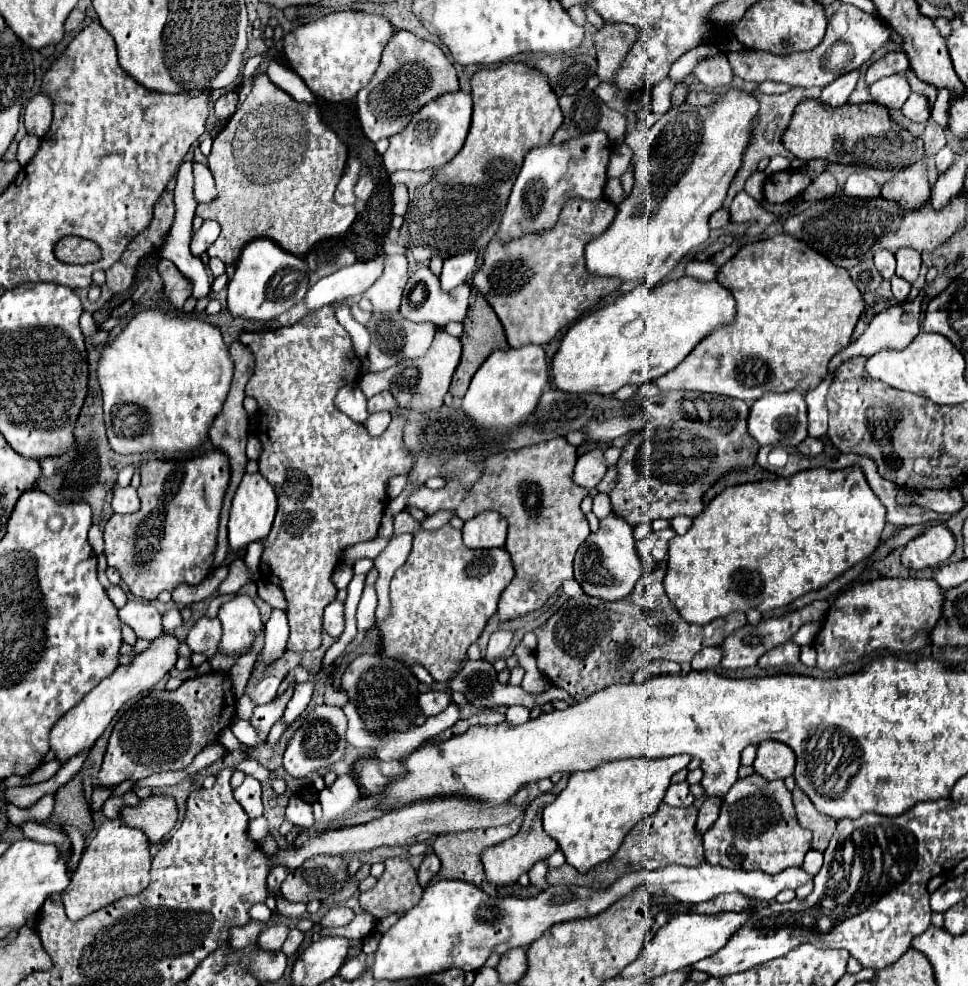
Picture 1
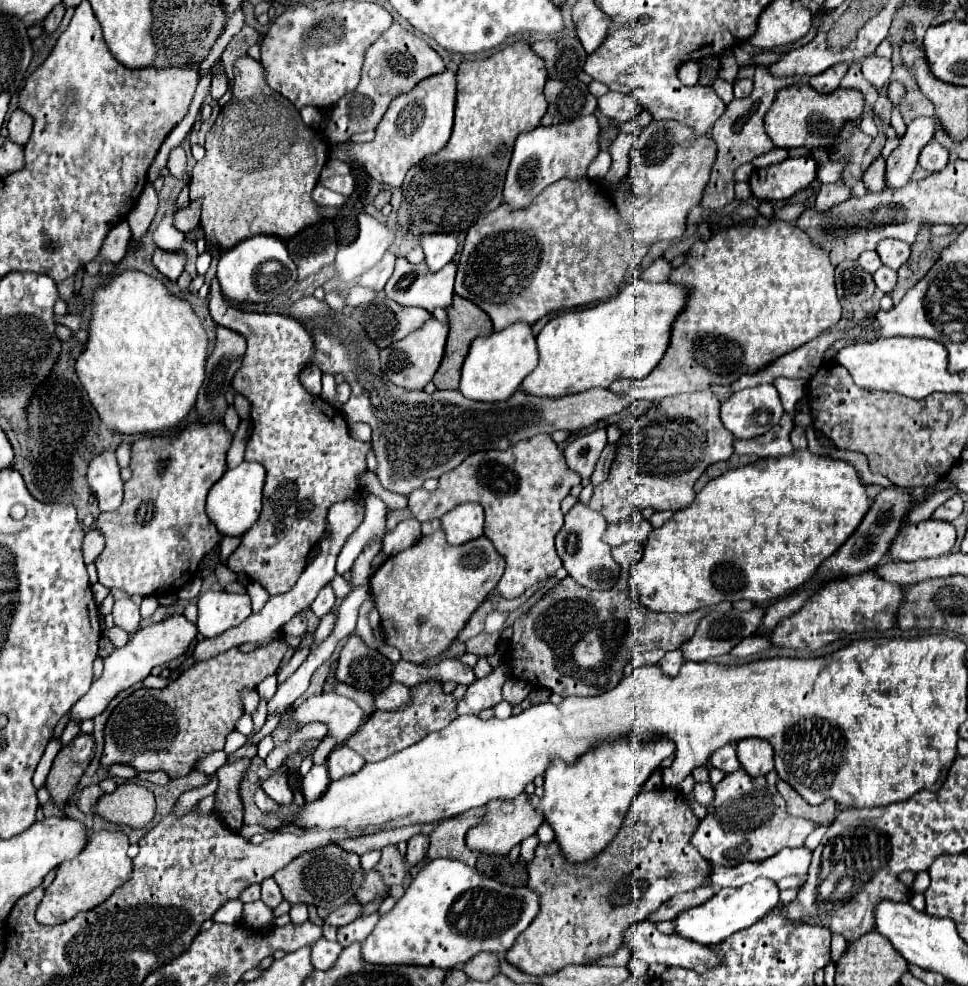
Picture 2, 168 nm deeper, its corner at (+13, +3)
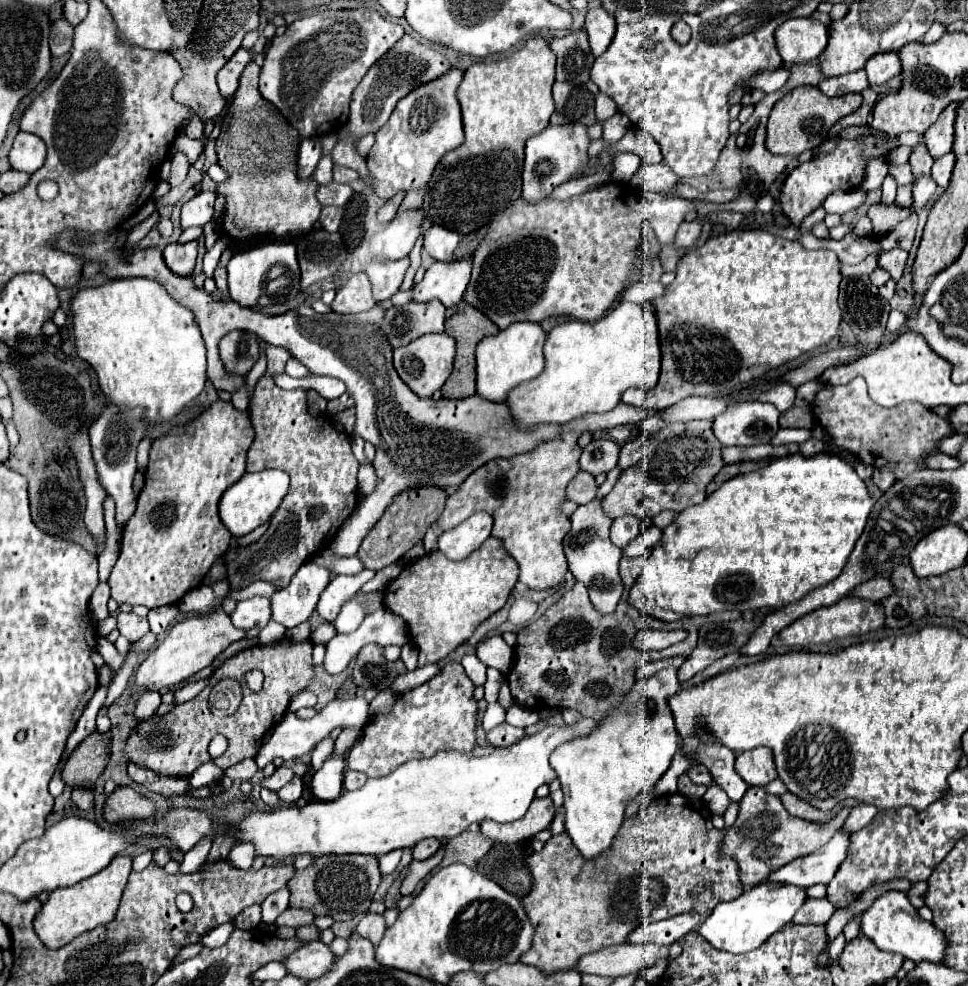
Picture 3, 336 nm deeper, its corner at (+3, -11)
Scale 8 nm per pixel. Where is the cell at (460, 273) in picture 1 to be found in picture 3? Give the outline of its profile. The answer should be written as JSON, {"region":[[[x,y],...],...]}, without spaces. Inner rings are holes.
{"region":[[[431,226],[425,232],[425,250],[437,260],[437,262],[453,262],[453,252],[457,250],[459,234],[453,230],[447,230],[443,226]]]}

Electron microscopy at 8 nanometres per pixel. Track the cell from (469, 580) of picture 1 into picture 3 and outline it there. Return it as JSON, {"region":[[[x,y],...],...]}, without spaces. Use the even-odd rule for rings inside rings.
{"region":[[[489,538],[485,542],[485,546],[475,550],[465,560],[453,562],[445,554],[441,554],[437,550],[437,552],[425,554],[423,558],[419,558],[413,564],[405,566],[403,572],[385,586],[385,606],[393,614],[397,614],[397,616],[401,616],[405,620],[405,624],[409,628],[411,642],[419,650],[419,666],[437,664],[439,660],[447,658],[457,646],[467,642],[471,638],[471,634],[475,632],[475,628],[483,620],[487,620],[493,612],[497,612],[497,610],[501,610],[505,606],[517,578],[519,578],[517,562],[505,552],[501,540]]]}

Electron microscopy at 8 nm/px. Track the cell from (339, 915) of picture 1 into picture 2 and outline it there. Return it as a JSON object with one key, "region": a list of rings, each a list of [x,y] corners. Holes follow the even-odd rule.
{"region":[[[359,902],[343,904],[343,906],[339,906],[337,910],[333,910],[325,922],[331,924],[331,926],[337,926],[337,928],[339,928],[339,926],[345,926],[345,924],[353,922],[353,920],[361,914],[361,908],[363,908],[363,904],[359,904]]]}

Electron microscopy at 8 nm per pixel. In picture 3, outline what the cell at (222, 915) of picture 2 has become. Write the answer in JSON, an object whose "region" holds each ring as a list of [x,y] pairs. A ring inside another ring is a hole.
{"region":[[[229,922],[229,924],[221,924],[221,926],[217,926],[215,930],[211,930],[211,934],[203,936],[203,938],[201,938],[201,944],[203,944],[203,946],[209,946],[209,948],[221,946],[221,944],[225,944],[225,942],[229,940],[229,934],[231,934],[233,930],[235,930],[233,922]]]}

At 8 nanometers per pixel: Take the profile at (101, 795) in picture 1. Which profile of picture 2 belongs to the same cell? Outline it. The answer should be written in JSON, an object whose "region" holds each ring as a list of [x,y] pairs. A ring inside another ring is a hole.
{"region":[[[115,764],[115,766],[111,766],[109,768],[109,772],[113,774],[113,776],[121,776],[121,778],[125,778],[125,780],[131,780],[131,778],[135,778],[139,772],[135,770],[135,768],[131,768],[129,764]]]}

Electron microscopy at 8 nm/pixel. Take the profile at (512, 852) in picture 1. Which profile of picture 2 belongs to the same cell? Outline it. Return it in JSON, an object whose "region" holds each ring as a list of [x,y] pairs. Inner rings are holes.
{"region":[[[525,792],[509,802],[507,800],[505,802],[501,802],[501,800],[489,802],[485,806],[487,812],[485,812],[483,820],[477,826],[469,828],[469,832],[467,832],[467,846],[477,852],[487,852],[487,854],[497,854],[497,856],[509,854],[509,850],[515,844],[519,844],[527,836],[535,834],[537,828],[543,824],[543,816],[537,812],[539,802],[541,802],[541,798],[537,794],[525,794]]]}

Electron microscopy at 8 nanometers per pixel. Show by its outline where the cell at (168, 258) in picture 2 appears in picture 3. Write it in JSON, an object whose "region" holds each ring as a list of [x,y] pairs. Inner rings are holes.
{"region":[[[197,242],[189,244],[169,244],[163,250],[163,258],[167,268],[177,276],[191,276],[197,260]]]}

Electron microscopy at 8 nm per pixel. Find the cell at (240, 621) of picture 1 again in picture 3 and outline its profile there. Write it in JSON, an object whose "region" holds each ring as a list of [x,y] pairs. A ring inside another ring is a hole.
{"region":[[[255,596],[251,600],[237,602],[237,608],[231,612],[231,622],[239,630],[251,630],[251,628],[263,628],[271,620],[271,608],[269,598]]]}

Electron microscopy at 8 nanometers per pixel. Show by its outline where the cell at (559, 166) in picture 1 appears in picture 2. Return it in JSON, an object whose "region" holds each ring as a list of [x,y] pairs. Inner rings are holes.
{"region":[[[581,116],[577,120],[555,126],[537,126],[531,132],[519,134],[505,178],[505,188],[503,188],[505,202],[511,208],[525,208],[551,182],[561,178],[585,176],[587,166],[599,152],[597,134],[599,134],[599,122],[595,116]]]}

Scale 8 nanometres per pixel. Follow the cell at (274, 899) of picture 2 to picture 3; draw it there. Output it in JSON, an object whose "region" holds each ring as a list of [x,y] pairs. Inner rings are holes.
{"region":[[[281,888],[281,890],[273,892],[273,894],[269,894],[263,900],[261,908],[263,908],[263,922],[265,924],[273,924],[275,918],[289,908],[289,890]]]}

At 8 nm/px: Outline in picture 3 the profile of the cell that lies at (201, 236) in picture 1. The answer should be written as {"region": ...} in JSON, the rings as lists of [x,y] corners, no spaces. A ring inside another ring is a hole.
{"region":[[[199,192],[181,208],[181,228],[193,228],[193,226],[205,226],[213,218],[213,206],[215,206],[215,192]]]}

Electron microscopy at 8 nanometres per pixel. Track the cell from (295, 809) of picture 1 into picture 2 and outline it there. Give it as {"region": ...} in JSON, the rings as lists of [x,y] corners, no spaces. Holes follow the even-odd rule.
{"region":[[[273,774],[267,780],[261,780],[261,788],[277,802],[277,804],[291,804],[293,794],[287,786],[287,774]]]}

